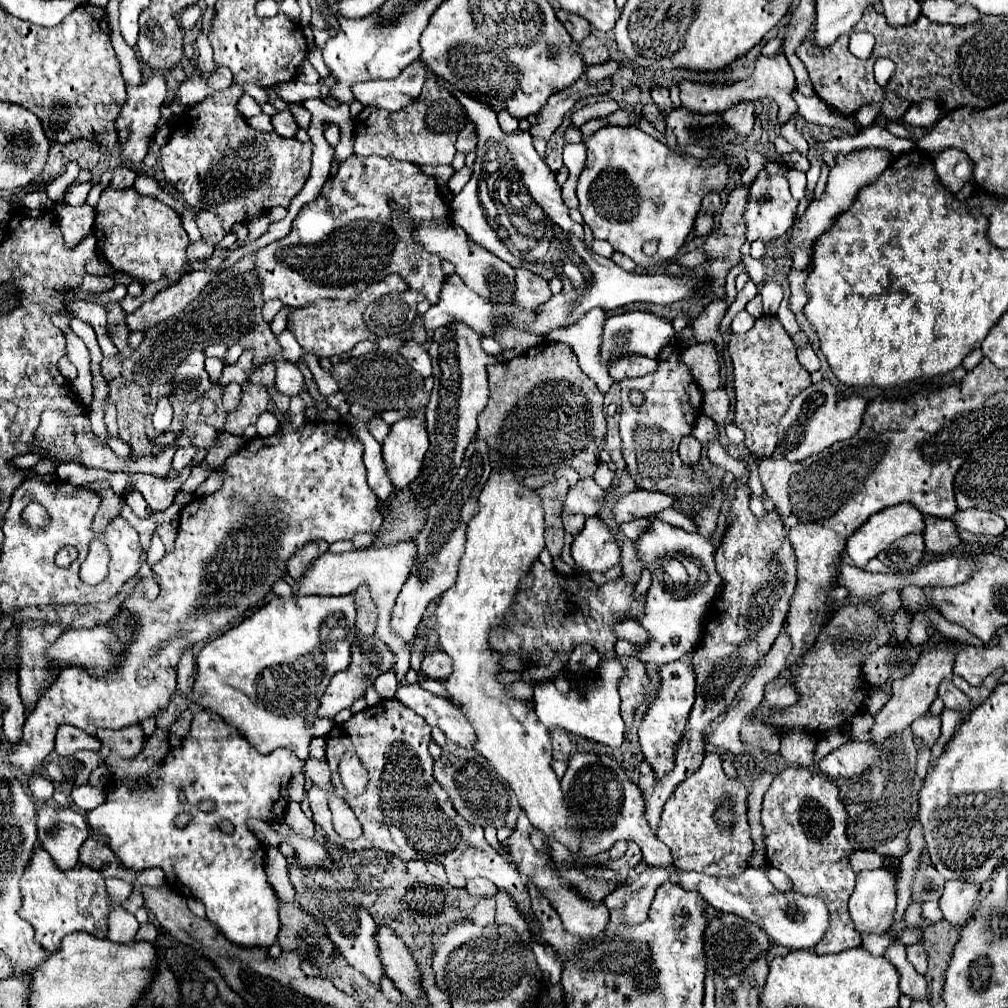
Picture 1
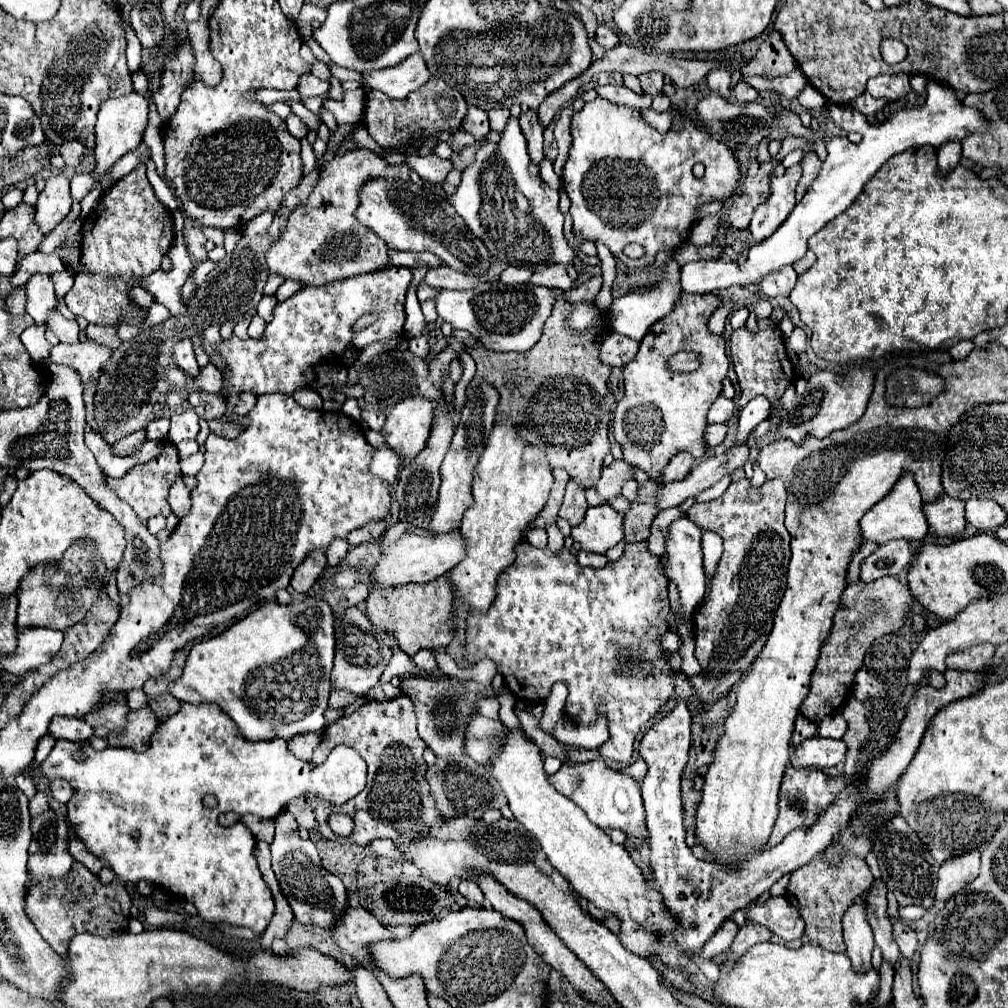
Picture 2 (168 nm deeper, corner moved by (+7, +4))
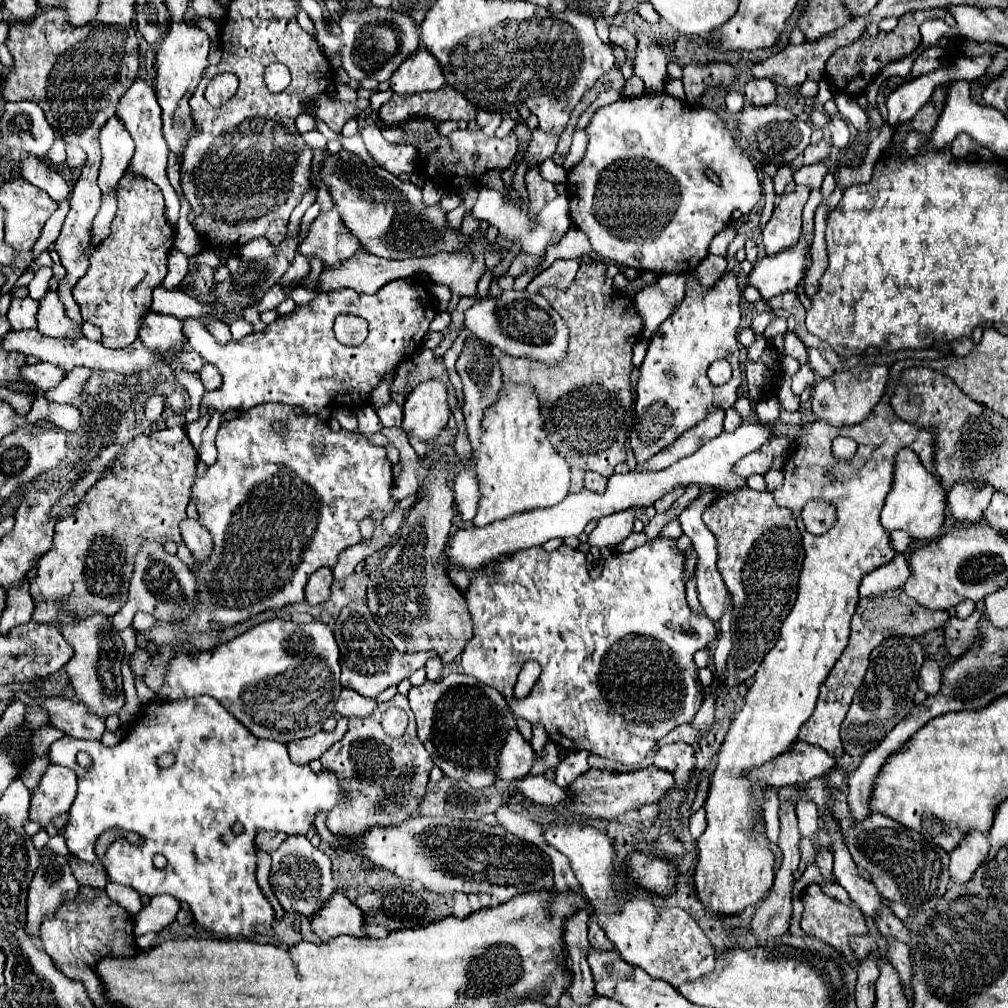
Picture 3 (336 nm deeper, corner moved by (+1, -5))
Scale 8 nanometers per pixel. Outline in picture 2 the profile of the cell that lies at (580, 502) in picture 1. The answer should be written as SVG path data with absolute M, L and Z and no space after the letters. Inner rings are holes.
M613 461L609 467L605 467L601 479L597 481L595 489L603 499L615 497L621 493L621 485L625 479L633 479L631 475L631 465L627 465L625 461Z

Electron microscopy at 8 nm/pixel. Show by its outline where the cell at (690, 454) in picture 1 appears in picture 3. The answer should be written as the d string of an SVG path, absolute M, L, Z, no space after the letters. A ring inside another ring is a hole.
M675 488L673 492L665 494L663 498L659 498L659 500L657 500L655 504L653 504L653 506L655 506L655 510L657 510L657 512L663 512L663 510L669 510L669 508L671 508L671 504L673 504L673 502L675 502L675 500L677 500L677 498L681 496L681 494L683 494L683 488Z

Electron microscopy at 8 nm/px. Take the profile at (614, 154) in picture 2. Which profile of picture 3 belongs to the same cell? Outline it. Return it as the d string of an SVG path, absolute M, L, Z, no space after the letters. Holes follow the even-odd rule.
M645 92L643 96L621 98L617 102L611 102L607 106L597 108L595 116L593 116L591 124L585 128L585 132L589 136L587 154L567 174L569 210L571 210L571 220L575 220L577 228L587 234L587 238L591 242L591 248L605 262L617 262L621 266L631 266L631 268L637 268L637 270L649 270L649 272L655 272L655 274L689 274L709 254L709 244L715 238L715 234L719 234L727 224L731 224L733 210L739 208L743 214L749 214L755 208L755 204L761 200L761 182L757 182L757 170L755 170L753 162L743 152L739 142L733 138L733 134L729 132L725 122L711 108L705 108L705 106L693 108L689 102L677 100L677 98L673 98L673 96L665 94L665 92L659 92L659 94L647 94ZM707 168L713 170L719 176L721 184L715 184L715 182L711 182L707 178L707 174L705 174ZM635 252L641 252L643 258L635 260Z

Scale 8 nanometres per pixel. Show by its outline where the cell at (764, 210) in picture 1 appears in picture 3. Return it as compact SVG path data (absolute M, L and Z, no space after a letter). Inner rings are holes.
M797 186L795 192L783 194L777 200L771 220L763 228L763 244L767 254L779 254L791 246L801 236L801 212L809 198L807 186Z

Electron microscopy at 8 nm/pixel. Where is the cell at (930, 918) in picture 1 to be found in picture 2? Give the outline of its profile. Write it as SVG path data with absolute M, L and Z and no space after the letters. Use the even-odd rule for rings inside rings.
M909 905L909 907L903 907L903 909L899 911L899 917L901 917L903 921L915 921L915 919L921 919L923 915L925 915L925 909L919 907L919 905Z

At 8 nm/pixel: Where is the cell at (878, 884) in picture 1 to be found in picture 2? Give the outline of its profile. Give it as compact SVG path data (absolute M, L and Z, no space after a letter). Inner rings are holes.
M857 897L857 901L853 901L853 905L845 911L843 937L853 969L863 971L871 967L871 951L875 943L873 943L873 931L867 921L867 905L863 897Z

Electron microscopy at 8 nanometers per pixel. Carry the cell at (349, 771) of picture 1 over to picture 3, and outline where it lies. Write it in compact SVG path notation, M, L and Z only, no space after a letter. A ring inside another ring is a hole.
M199 696L199 698L183 698L183 700L177 700L177 702L163 702L163 700L153 700L149 706L141 706L139 708L139 714L135 718L135 726L125 734L125 738L117 744L117 746L105 746L101 744L101 740L75 740L75 738L69 738L69 736L63 736L61 740L53 742L51 744L51 750L49 750L49 758L51 762L61 762L61 764L67 764L69 768L73 768L77 772L77 778L79 778L79 792L77 792L77 798L75 802L71 804L71 810L69 810L69 822L67 826L63 828L63 836L67 840L67 848L73 856L77 856L79 860L83 862L89 862L89 864L103 864L105 866L105 872L109 876L111 882L117 882L117 884L125 884L125 886L131 886L133 890L137 890L141 896L157 896L157 894L169 894L173 898L177 898L179 902L187 902L189 908L191 908L191 914L193 918L205 928L205 930L211 930L215 934L221 934L221 936L255 936L255 926L257 924L263 924L263 926L271 926L273 920L275 920L275 912L271 908L271 904L267 902L267 898L261 894L259 886L257 886L257 880L255 880L255 834L257 830L287 830L289 834L307 834L309 828L313 826L313 818L315 814L319 812L329 812L333 806L337 806L341 800L343 800L343 792L339 788L339 782L335 778L333 772L313 772L307 764L305 766L297 766L289 760L289 754L287 754L287 746L285 744L279 744L275 740L261 740L261 738L255 738L247 728L243 728L215 698L211 696ZM77 752L87 752L91 756L91 766L89 768L81 768L77 766ZM165 752L171 752L175 754L175 764L171 768L159 768L157 766L157 758ZM235 822L243 822L245 830L243 834L233 834L231 826ZM111 826L121 826L123 830L127 832L135 832L143 838L143 844L135 846L131 842L127 842L127 838L117 838L109 850L105 852L103 858L97 858L95 856L95 842L97 838ZM155 854L163 854L167 858L167 866L163 870L157 870L153 866L153 856Z

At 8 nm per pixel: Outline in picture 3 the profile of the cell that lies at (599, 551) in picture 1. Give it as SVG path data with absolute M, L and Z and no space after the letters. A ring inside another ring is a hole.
M633 510L603 516L603 518L599 518L597 528L589 536L589 544L597 546L597 548L605 548L605 546L615 548L633 532L633 522L635 522Z

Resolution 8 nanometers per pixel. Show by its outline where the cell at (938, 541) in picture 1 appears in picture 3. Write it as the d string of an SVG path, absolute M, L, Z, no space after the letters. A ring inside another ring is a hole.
M957 482L949 494L947 494L947 506L949 514L957 524L973 524L983 518L983 510L989 506L991 496L995 488L993 486L979 486L975 482Z

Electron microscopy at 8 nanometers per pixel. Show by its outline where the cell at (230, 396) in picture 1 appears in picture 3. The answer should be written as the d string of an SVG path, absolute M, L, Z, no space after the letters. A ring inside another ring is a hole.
M205 364L203 370L199 370L197 374L199 374L199 378L201 378L201 382L203 382L203 386L207 390L215 390L215 388L221 386L221 374L219 374L219 370L215 366Z

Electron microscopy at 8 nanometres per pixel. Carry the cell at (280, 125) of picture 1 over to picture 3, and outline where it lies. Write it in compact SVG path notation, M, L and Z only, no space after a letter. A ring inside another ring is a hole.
M317 130L303 134L303 138L305 138L305 144L309 144L313 150L325 150L325 146L327 146L327 138L323 134L319 134Z

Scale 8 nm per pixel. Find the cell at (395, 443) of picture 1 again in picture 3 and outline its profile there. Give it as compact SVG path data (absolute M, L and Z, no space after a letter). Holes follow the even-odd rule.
M427 380L419 384L405 400L403 430L425 442L435 442L447 426L451 410L447 406L447 384Z

